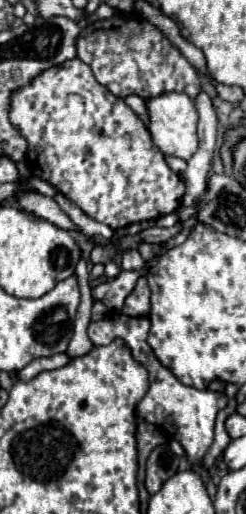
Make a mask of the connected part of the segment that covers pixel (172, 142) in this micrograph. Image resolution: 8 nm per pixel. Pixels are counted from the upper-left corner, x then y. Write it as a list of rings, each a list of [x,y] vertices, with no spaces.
[[[169,92],[169,94],[147,100],[147,110],[149,110],[149,118],[151,118],[149,132],[151,132],[151,138],[157,144],[157,148],[163,154],[171,154],[181,160],[191,160],[191,156],[199,150],[199,136],[197,136],[199,114],[197,114],[193,100],[189,96]]]

